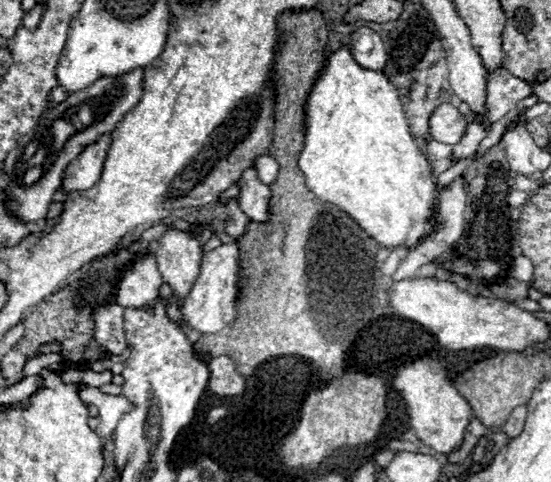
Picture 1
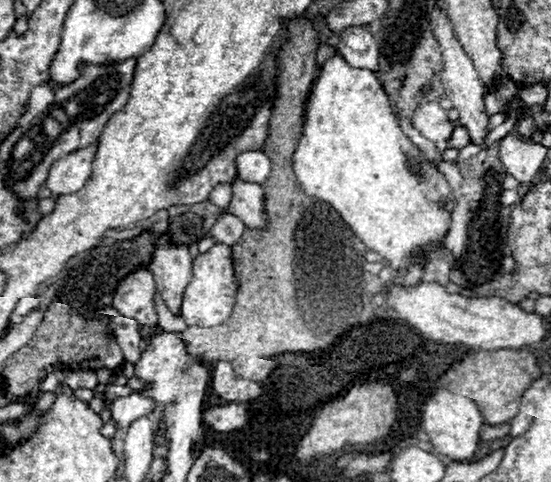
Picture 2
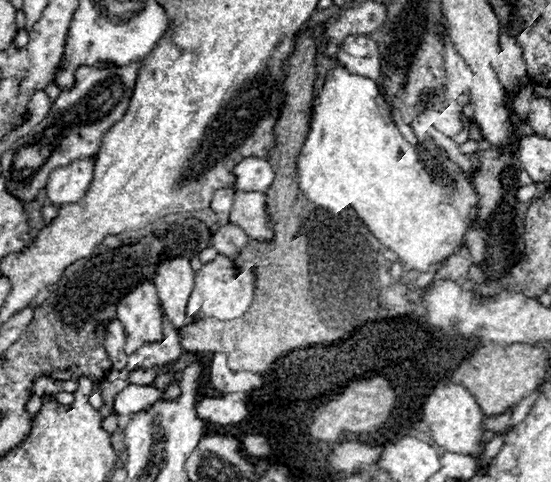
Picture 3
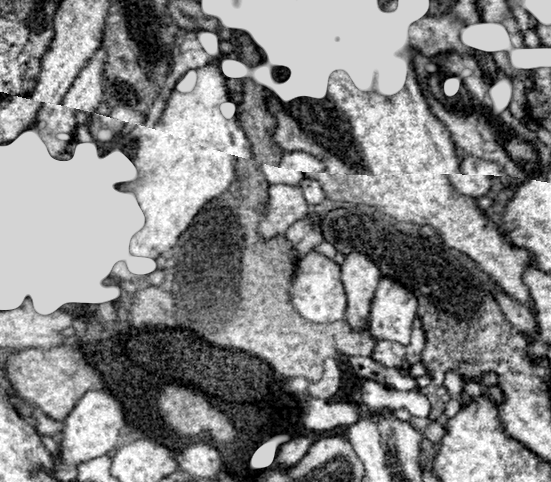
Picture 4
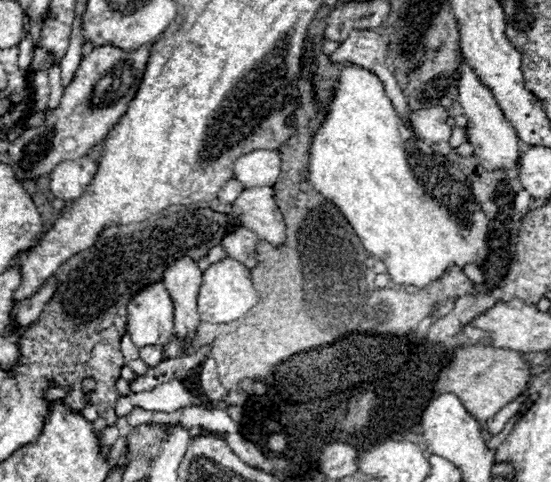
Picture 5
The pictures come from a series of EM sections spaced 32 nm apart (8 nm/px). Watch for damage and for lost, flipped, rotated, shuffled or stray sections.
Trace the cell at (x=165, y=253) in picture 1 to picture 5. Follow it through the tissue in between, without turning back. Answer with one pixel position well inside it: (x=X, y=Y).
(x=183, y=280)

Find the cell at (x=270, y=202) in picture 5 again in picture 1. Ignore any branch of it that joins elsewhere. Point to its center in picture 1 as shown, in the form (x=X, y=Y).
(x=254, y=198)

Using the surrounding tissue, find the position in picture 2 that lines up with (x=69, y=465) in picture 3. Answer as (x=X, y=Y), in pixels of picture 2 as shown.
(x=71, y=474)

